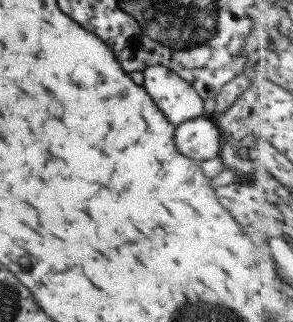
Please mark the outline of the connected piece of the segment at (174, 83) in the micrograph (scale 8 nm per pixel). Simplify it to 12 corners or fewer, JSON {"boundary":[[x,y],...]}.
{"boundary":[[147,66],[143,89],[176,126],[206,115],[173,70]]}

